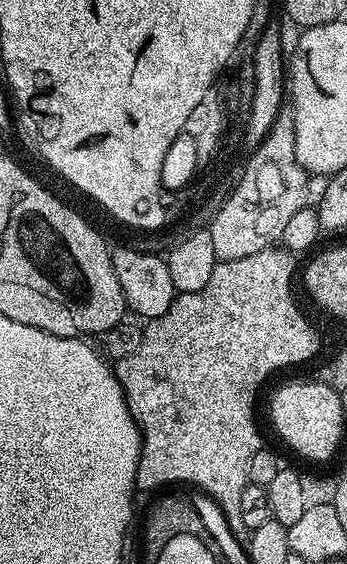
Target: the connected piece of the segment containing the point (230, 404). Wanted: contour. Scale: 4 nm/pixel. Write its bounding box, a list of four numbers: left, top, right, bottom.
[112,246,296,538]

